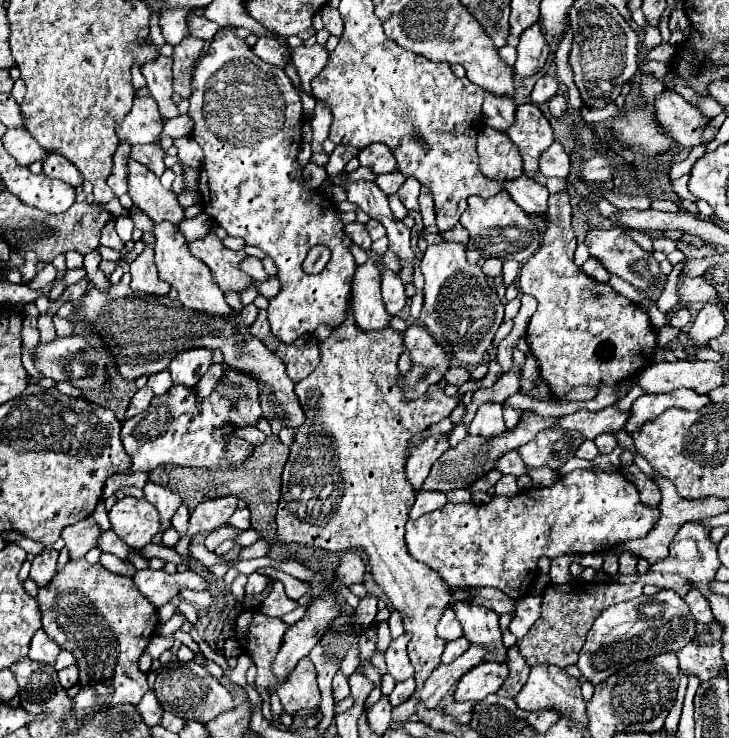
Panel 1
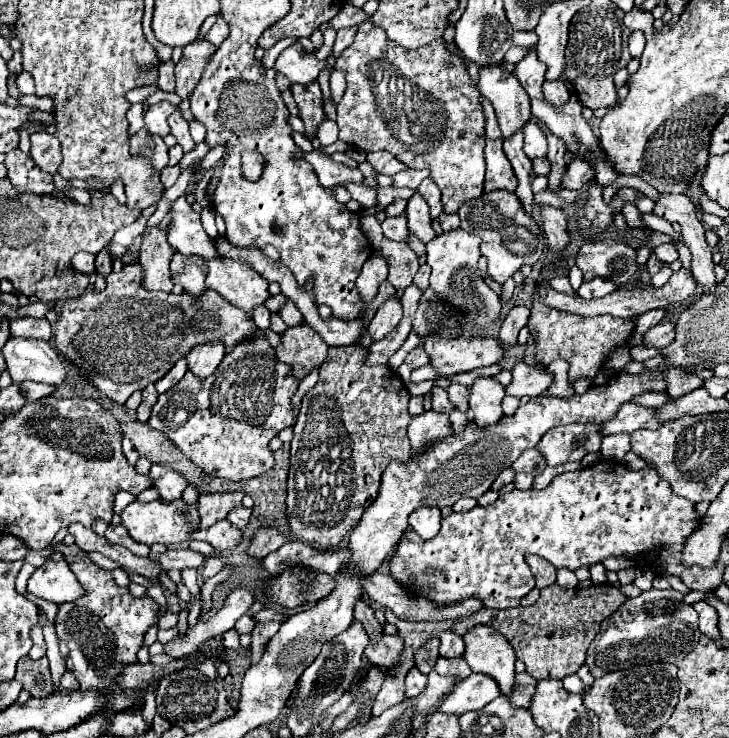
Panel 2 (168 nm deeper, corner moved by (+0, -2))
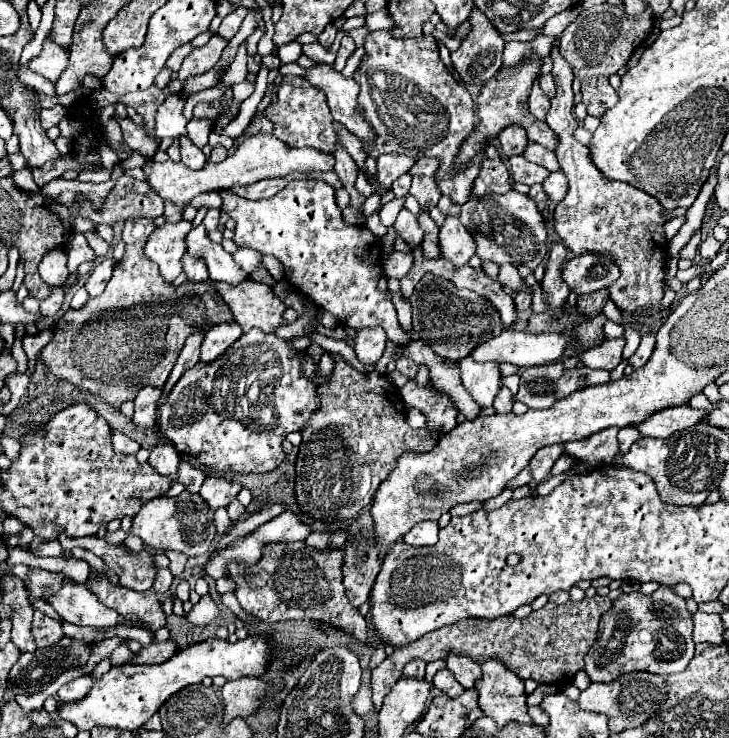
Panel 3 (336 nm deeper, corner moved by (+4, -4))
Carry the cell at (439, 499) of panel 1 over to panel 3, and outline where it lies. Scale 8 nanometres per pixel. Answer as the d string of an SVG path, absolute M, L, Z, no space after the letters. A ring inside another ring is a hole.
M431 520L419 522L409 530L409 534L405 534L403 542L409 546L433 546L437 542L437 534L439 534L437 522L431 522Z

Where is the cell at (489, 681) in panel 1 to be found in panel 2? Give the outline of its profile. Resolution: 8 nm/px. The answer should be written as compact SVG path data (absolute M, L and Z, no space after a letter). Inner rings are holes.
M471 674L455 684L453 692L449 692L449 696L437 706L437 710L461 716L469 710L481 710L499 694L501 690L497 688L497 682L491 676Z

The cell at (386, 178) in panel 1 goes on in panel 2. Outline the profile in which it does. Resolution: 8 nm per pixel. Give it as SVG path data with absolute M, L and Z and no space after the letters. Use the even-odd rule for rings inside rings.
M405 168L403 172L393 176L393 186L413 188L415 190L427 176L429 176L429 170L411 170L411 168Z

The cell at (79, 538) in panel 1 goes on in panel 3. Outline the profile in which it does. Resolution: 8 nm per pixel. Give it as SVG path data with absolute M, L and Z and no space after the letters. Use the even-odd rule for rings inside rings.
M157 568L157 578L155 578L155 584L153 584L153 590L157 594L165 594L171 588L171 584L173 584L171 572L165 570L165 568Z

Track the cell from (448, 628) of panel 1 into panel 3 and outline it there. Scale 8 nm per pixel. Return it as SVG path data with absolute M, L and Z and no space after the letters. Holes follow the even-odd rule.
M447 656L445 658L447 662L447 668L455 674L455 678L459 680L459 684L465 688L465 690L471 690L475 688L475 682L481 680L481 666L479 662L475 662L473 658L467 658L467 656Z

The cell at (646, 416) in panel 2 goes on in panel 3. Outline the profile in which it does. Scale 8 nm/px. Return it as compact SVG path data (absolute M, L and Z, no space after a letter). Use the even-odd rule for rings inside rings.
M675 406L661 410L647 418L645 422L637 424L637 430L643 436L653 436L653 438L669 438L669 434L677 430L687 430L689 426L695 426L697 422L705 422L705 412L695 410L691 406Z

